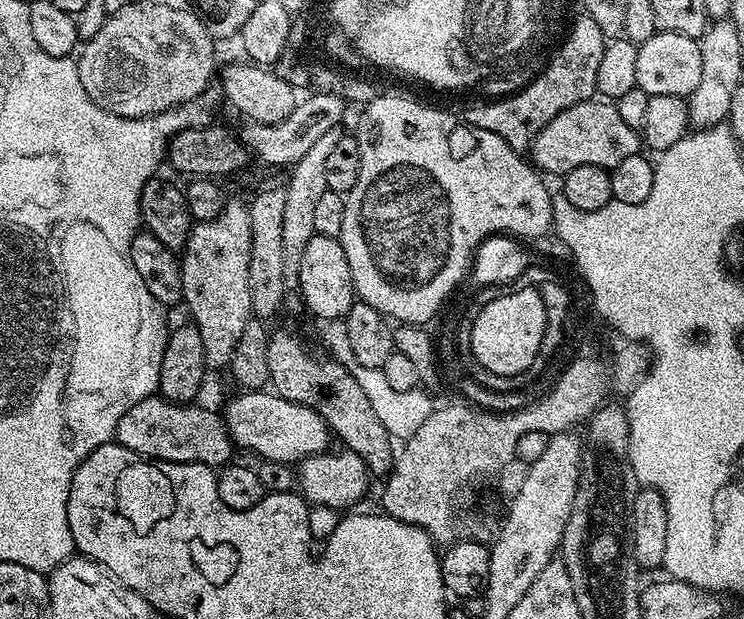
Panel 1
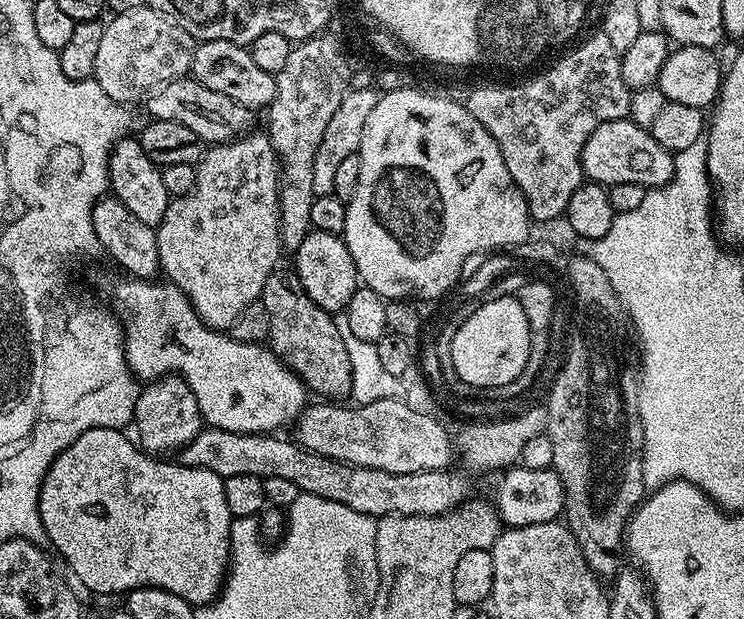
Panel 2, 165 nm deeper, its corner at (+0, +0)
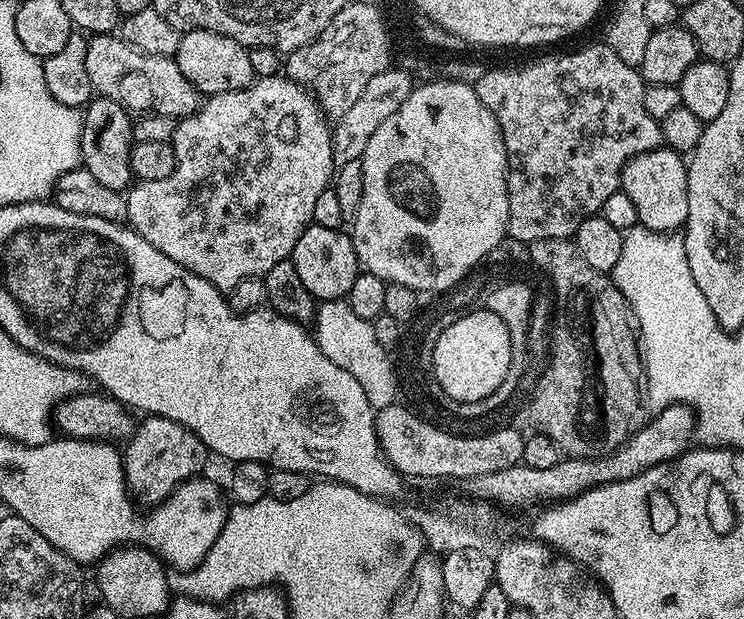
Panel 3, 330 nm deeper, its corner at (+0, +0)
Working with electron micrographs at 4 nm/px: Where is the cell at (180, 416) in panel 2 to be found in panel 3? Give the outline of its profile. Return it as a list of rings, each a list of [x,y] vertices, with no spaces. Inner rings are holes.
[[[145,415],[131,439],[123,445],[122,459],[124,482],[133,501],[140,506],[155,506],[164,501],[179,484],[197,479],[203,473],[200,471],[207,466],[210,453],[207,446],[178,421]]]

